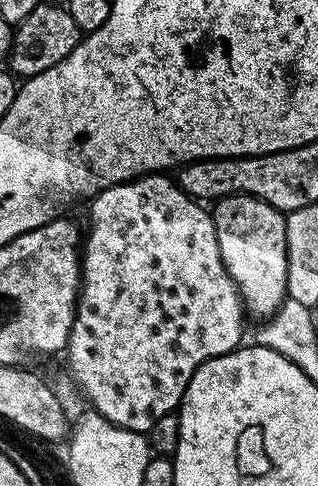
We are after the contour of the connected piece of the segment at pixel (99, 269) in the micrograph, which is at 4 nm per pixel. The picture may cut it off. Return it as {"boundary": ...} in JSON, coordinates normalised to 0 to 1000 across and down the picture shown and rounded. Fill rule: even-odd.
{"boundary":[[[462,356],[434,362],[431,368],[406,368],[399,377],[371,377],[362,385],[343,385],[311,401],[299,401],[280,412],[277,426],[283,426],[283,477],[277,473],[267,477],[264,498],[252,510],[258,586],[245,593],[245,628],[233,636],[233,658],[208,704],[201,737],[220,753],[220,772],[233,778],[236,792],[258,802],[261,817],[283,827],[274,831],[292,844],[311,846],[330,862],[352,866],[352,874],[406,887],[469,891],[491,874],[491,866],[503,866],[503,858],[557,848],[591,800],[591,784],[604,784],[604,767],[616,767],[616,759],[629,759],[642,743],[748,720],[764,704],[761,615],[698,541],[670,440],[651,428],[645,434],[635,428],[645,424],[626,412],[601,409],[594,401],[579,399],[572,387],[531,358]]]}

